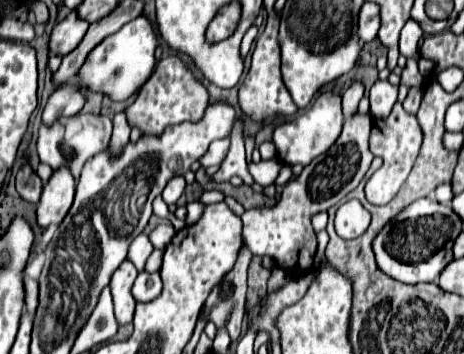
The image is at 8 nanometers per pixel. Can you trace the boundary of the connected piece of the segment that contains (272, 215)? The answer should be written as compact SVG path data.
M355 115L345 121L339 139L325 153L315 157L301 175L293 177L275 207L271 209L251 209L241 215L243 219L243 239L253 255L269 256L275 263L291 273L291 277L301 277L313 267L313 257L317 251L317 236L311 227L311 215L327 211L331 205L339 203L349 191L353 191L369 169L373 155L369 151L369 131L371 119L367 115Z

